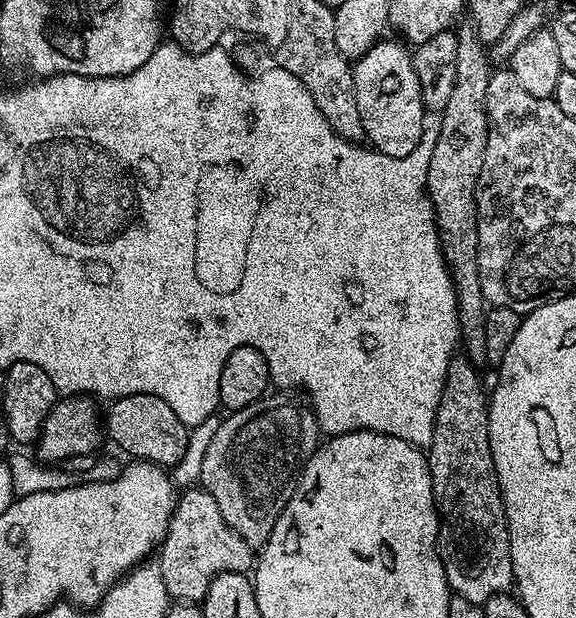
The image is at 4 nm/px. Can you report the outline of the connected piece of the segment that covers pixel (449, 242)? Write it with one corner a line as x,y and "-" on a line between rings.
459,24
456,29
456,83
452,87
448,103
440,111
442,122
438,125
438,134
433,134
432,137
434,146
428,159
426,194
434,205
442,257
454,280
458,300
458,326
462,329
461,340
464,342
464,349
466,345
470,352
469,360
478,363
484,357
484,323
488,306
482,297
478,274
478,204
474,192
478,189
482,156
488,143
486,92
492,61
488,56
487,46
478,37
473,24
465,24

